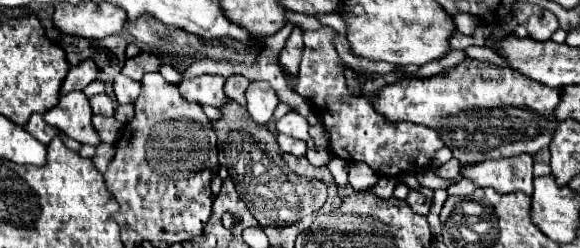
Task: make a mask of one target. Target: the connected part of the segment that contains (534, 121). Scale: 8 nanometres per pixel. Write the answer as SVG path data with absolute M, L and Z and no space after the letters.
M465 60L463 64L451 68L447 74L437 74L421 80L405 80L393 86L385 86L375 98L375 108L381 110L381 114L389 118L389 122L409 120L415 124L435 126L437 130L441 130L445 146L453 150L453 156L461 164L475 164L489 158L511 158L523 152L535 154L541 148L547 148L553 140L555 128L559 126L559 120L555 118L555 108L559 102L561 88L543 86L541 82L525 78L517 70L499 68L495 64L479 60Z

